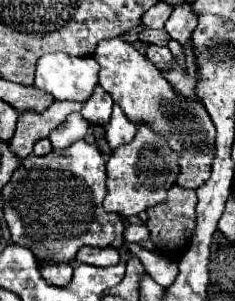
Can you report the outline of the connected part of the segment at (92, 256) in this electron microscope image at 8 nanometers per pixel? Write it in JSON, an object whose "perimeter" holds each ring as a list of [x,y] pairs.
{"perimeter":[[[104,247],[104,249],[80,249],[76,261],[80,263],[90,263],[96,267],[108,267],[108,265],[118,265],[120,255],[118,249],[114,247]]]}

